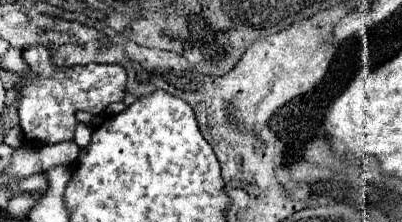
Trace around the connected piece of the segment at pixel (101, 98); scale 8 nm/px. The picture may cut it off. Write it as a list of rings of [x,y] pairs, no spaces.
[[[35,46],[23,52],[23,58],[29,64],[29,70],[35,78],[23,78],[19,82],[19,126],[25,132],[27,142],[47,142],[57,144],[73,140],[75,130],[75,112],[85,110],[91,114],[101,114],[111,102],[119,102],[125,96],[127,74],[117,64],[85,64],[61,70],[53,64],[51,50],[45,46]]]

